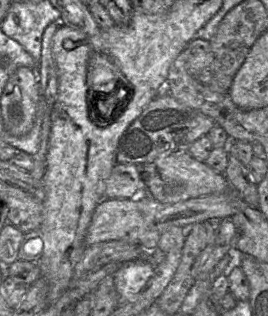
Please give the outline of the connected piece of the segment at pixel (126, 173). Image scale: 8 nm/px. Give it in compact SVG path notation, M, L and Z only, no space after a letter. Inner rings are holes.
M116 164L105 183L104 198L125 199L148 195L141 165Z

